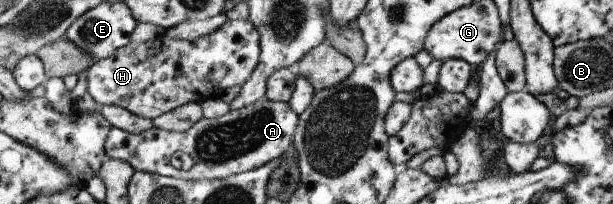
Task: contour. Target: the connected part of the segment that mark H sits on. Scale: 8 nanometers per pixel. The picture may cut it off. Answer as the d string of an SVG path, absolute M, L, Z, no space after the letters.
M250 18L243 20L232 20L227 19L225 24L218 28L215 32L208 34L207 36L202 36L201 39L197 39L194 41L188 41L183 39L172 39L167 36L167 34L163 34L156 38L155 40L147 41L146 43L129 43L127 46L121 47L118 51L115 51L113 56L109 58L100 60L95 64L91 65L89 70L87 70L88 74L88 85L90 93L93 95L93 98L97 103L102 105L119 105L131 112L134 112L137 116L145 117L148 119L155 120L159 118L162 114L171 112L176 108L182 107L183 105L194 103L195 101L199 103L203 103L206 98L210 98L213 96L218 96L221 91L224 91L225 88L233 88L233 86L242 87L250 78L251 75L254 74L254 70L258 67L259 61L261 59L262 54L262 46L261 46L261 36L258 28L252 23Z

